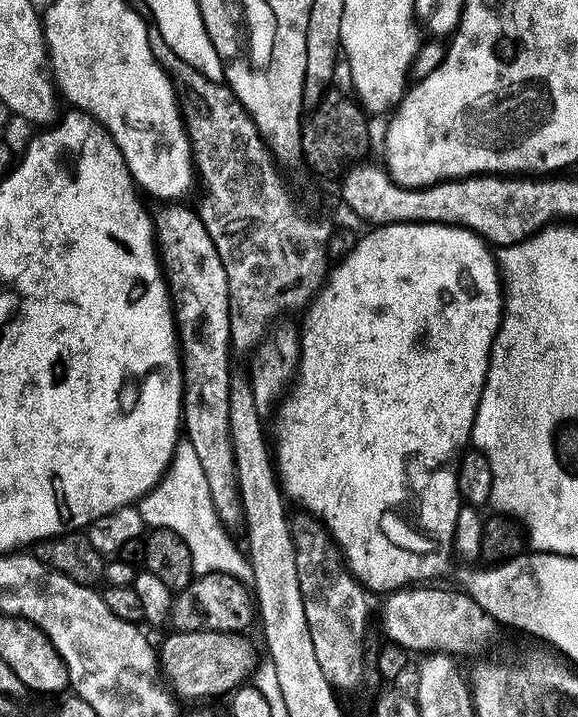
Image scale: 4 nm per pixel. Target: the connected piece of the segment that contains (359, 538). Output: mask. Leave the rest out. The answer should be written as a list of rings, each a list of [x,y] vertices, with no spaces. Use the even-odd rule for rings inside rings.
[[[381,224],[368,230],[368,233],[361,235],[351,253],[335,265],[327,273],[326,279],[320,285],[320,291],[312,297],[312,303],[308,305],[303,313],[304,329],[298,336],[300,346],[299,367],[296,369],[295,381],[291,385],[290,391],[283,397],[278,408],[276,420],[276,446],[274,442],[274,468],[278,473],[278,483],[287,499],[296,504],[301,504],[300,508],[305,513],[316,517],[335,542],[336,547],[346,561],[346,565],[352,575],[357,578],[369,593],[380,592],[387,594],[397,591],[405,586],[415,585],[417,582],[428,582],[431,576],[436,576],[439,572],[444,572],[448,568],[448,563],[454,560],[453,540],[455,538],[455,522],[458,519],[458,512],[462,505],[460,493],[460,477],[457,476],[457,469],[460,467],[462,453],[469,447],[472,438],[472,427],[474,418],[478,414],[478,402],[482,398],[482,390],[486,382],[488,373],[488,359],[494,338],[500,329],[500,321],[504,319],[504,290],[500,279],[500,269],[497,257],[493,249],[489,247],[481,236],[476,236],[469,228],[458,228],[454,224]]]

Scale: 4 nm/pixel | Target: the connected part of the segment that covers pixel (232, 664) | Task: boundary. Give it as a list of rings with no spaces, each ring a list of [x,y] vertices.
[[[173,631],[170,634],[158,646],[158,668],[169,689],[179,699],[196,700],[230,694],[241,687],[257,667],[254,650],[241,633]]]

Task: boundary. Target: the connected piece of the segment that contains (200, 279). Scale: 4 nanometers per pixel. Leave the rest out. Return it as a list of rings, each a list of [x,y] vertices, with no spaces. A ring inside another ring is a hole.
[[[168,204],[161,207],[164,209],[158,214],[153,215],[156,246],[168,282],[172,311],[176,317],[176,335],[184,369],[182,428],[186,433],[186,439],[194,446],[194,454],[198,454],[202,470],[205,471],[216,517],[226,528],[234,530],[234,527],[238,528],[243,523],[243,508],[236,485],[236,463],[232,437],[229,434],[230,382],[234,379],[232,364],[228,358],[228,354],[232,354],[234,350],[230,338],[230,286],[226,286],[226,270],[222,267],[222,258],[218,258],[218,250],[214,250],[214,242],[201,222],[199,213],[184,206],[186,205]]]

